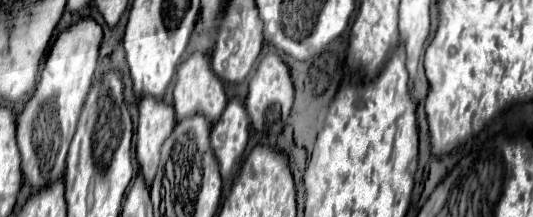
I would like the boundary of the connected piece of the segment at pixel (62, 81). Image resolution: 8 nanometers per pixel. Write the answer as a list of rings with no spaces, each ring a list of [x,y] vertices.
[[[80,18],[78,22],[70,24],[66,30],[62,30],[56,38],[56,42],[52,44],[42,74],[40,74],[40,82],[32,94],[32,98],[26,102],[22,114],[16,120],[16,142],[18,142],[18,150],[20,150],[20,158],[22,158],[22,174],[24,180],[34,188],[40,190],[46,180],[40,174],[40,164],[32,146],[32,124],[34,118],[40,110],[40,106],[50,100],[52,96],[58,98],[58,106],[60,106],[60,126],[62,126],[62,134],[70,136],[74,134],[82,104],[86,100],[86,94],[90,90],[92,84],[92,76],[96,70],[96,60],[98,60],[98,48],[100,48],[100,40],[102,40],[102,28],[92,20],[92,18]]]

